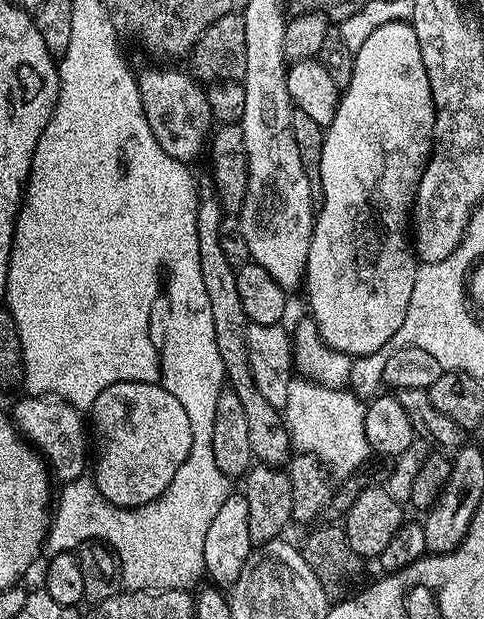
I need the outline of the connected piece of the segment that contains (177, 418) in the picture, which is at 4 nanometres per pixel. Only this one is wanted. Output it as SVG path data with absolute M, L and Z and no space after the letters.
M160 382L156 383L116 383L107 389L103 389L103 393L99 393L99 397L95 397L91 408L91 416L93 415L93 423L91 419L91 435L97 438L97 464L92 464L91 478L97 484L99 493L103 493L103 497L107 501L111 501L117 507L142 507L151 501L155 501L167 489L167 485L171 485L171 477L175 477L175 473L179 470L179 465L183 465L183 461L187 461L187 457L191 453L191 441L193 434L191 433L191 421L187 421L187 412L183 410L183 405L179 405L179 401L175 401L175 397L171 397L171 393L167 393L167 389L162 387Z

